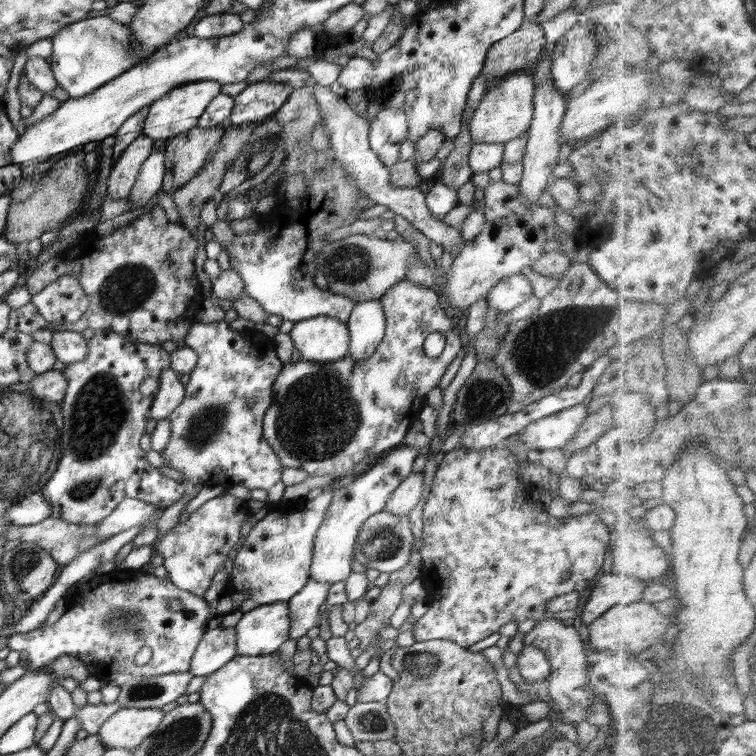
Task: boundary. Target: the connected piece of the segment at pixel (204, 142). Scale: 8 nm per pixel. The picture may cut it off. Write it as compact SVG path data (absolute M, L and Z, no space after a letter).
M191 128L161 144L166 157L166 172L161 190L169 194L182 188L202 169L212 148L217 148L227 128Z

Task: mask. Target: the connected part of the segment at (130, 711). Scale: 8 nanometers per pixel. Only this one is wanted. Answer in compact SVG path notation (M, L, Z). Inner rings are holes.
M122 708L106 719L96 735L107 750L134 751L157 730L164 715L161 708Z

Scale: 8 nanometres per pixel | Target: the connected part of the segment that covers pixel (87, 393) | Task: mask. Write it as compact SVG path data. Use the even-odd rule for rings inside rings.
M110 330L96 331L93 338L88 342L88 355L82 362L68 364L67 368L62 370L68 379L67 391L61 403L60 410L63 416L63 433L60 439L60 458L54 471L54 474L46 481L46 484L39 490L47 503L51 506L51 516L67 520L74 524L91 524L102 522L107 516L110 516L115 508L120 504L121 500L126 498L136 498L138 500L158 505L159 508L165 508L172 504L176 504L178 500L183 498L183 494L189 486L180 481L166 477L160 469L153 467L146 459L145 452L140 448L140 438L146 433L146 422L150 417L150 407L154 401L154 394L158 392L161 374L163 370L171 368L170 354L164 350L161 345L145 344L142 342L128 340L126 336L120 336Z

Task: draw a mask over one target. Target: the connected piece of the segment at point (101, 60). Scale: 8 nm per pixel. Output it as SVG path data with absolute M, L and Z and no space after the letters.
M108 15L95 16L86 20L79 20L59 30L52 38L53 52L50 62L54 79L60 88L64 88L68 92L69 98L80 98L94 92L97 88L120 77L124 72L135 67L144 58L139 55L133 48L133 32L127 24L120 24L118 21L112 20Z

